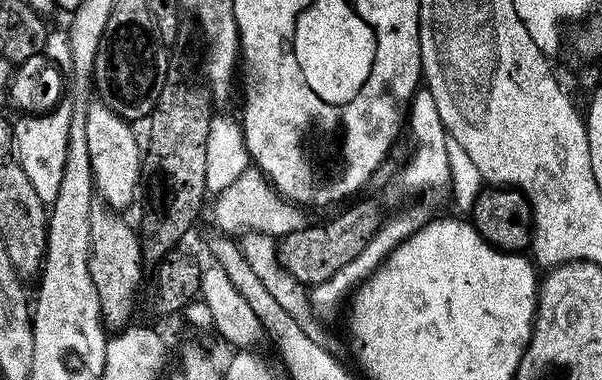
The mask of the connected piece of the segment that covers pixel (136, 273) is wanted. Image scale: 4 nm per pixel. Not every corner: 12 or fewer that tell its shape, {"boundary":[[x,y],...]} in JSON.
{"boundary":[[90,203],[89,273],[102,311],[133,308],[140,242],[119,211]]}

